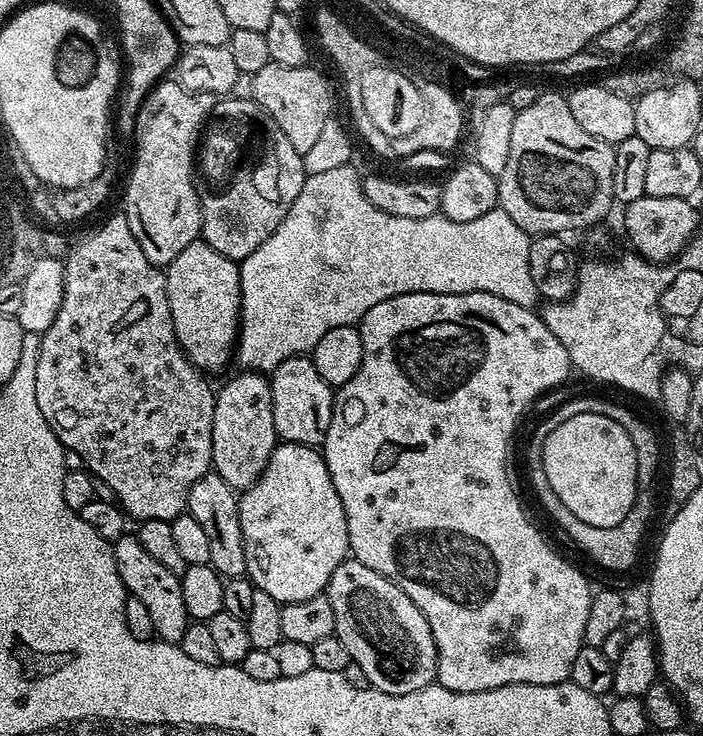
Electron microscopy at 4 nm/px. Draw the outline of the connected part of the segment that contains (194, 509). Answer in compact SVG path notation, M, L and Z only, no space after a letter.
M209 470L190 486L190 498L186 509L191 516L198 518L206 539L210 541L210 564L221 576L231 578L243 576L248 571L244 535L240 521L240 501L237 489L226 486L217 472Z

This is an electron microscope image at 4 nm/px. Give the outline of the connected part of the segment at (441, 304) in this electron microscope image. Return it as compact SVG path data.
M485 292L398 294L394 298L386 298L386 302L378 302L378 306L370 306L358 327L362 338L362 366L358 366L358 374L354 374L350 382L335 389L330 430L326 430L322 445L322 455L330 470L334 490L338 490L342 510L346 510L351 555L362 562L362 566L370 566L370 570L378 570L378 574L390 578L390 582L397 584L402 594L406 594L406 598L422 610L434 634L436 680L442 687L455 692L485 692L507 684L565 683L571 677L574 657L580 648L585 647L586 614L590 614L593 589L588 588L587 578L570 561L563 560L528 521L520 505L520 496L512 485L512 476L508 473L508 447L524 411L543 392L558 387L570 373L566 346L550 334L539 311Z

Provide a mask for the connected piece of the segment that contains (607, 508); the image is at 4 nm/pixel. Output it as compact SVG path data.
M582 413L555 427L542 446L542 468L546 470L550 490L558 494L558 502L590 526L616 527L634 506L638 493L634 442L630 442L630 434L626 434L618 422L605 415Z

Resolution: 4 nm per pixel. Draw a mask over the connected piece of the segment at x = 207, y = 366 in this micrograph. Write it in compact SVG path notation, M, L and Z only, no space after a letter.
M197 238L193 244L186 246L174 262L166 265L166 290L170 302L170 314L174 322L174 334L180 343L188 361L205 374L213 374L224 368L234 356L237 339L240 335L240 266L226 254L218 254L214 246Z

